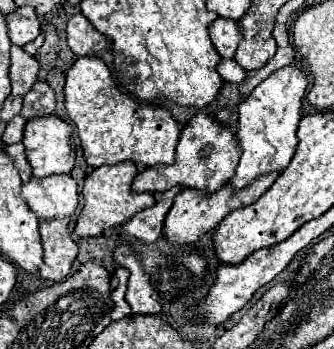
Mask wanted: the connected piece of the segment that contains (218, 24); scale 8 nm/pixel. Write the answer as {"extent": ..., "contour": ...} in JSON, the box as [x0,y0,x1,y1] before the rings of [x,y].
{"extent":[208,16,242,58],"contour":[[[218,16],[216,22],[212,22],[212,26],[208,26],[208,32],[210,32],[212,44],[216,46],[216,52],[222,58],[234,58],[234,52],[238,48],[240,38],[242,38],[238,24],[234,20]]]}

